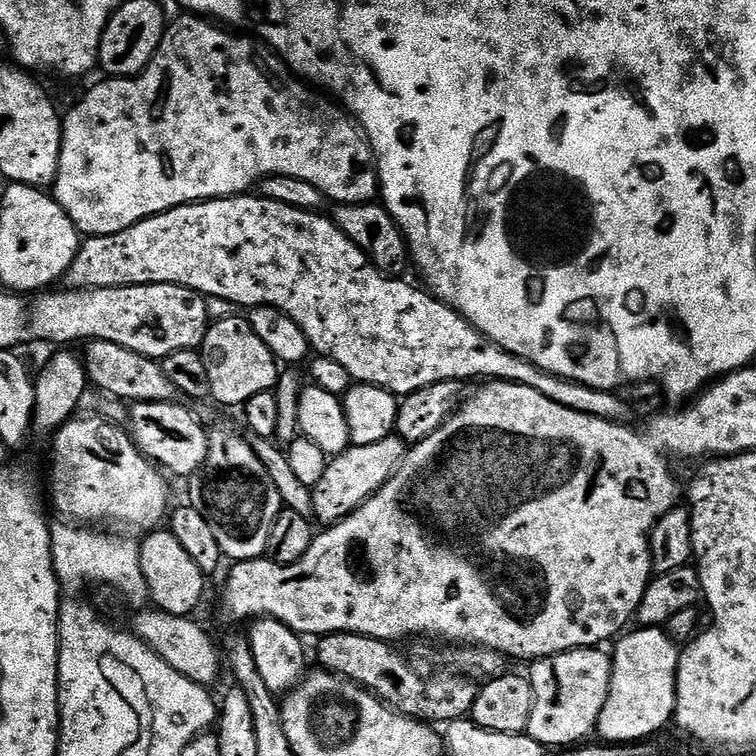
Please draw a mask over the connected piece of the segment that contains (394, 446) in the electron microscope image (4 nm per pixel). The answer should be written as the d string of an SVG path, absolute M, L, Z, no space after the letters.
M393 434L382 438L382 442L352 444L345 452L331 457L322 478L318 478L318 482L312 488L312 516L317 521L320 519L321 525L324 526L345 520L396 473L396 467L403 460L405 451L404 441Z

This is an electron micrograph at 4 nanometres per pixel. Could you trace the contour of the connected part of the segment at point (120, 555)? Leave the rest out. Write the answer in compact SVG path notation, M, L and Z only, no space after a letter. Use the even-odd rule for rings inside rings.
M72 522L60 523L64 524L51 525L52 561L56 567L56 577L60 579L65 589L80 588L83 584L109 584L136 604L149 599L146 578L142 574L140 546L135 539L127 540L124 537L127 535L124 534L93 530L91 527L77 526Z

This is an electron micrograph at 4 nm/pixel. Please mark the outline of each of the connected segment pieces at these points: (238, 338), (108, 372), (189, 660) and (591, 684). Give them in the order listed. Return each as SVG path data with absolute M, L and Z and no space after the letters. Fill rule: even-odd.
M243 315L213 319L198 351L202 362L206 362L206 375L210 377L210 397L213 401L242 406L254 398L254 394L275 389L278 361L274 354L270 354L270 350L266 350L266 342L254 334L254 326L250 326Z
M89 340L85 348L88 349L82 352L82 359L91 387L93 389L101 388L108 398L132 404L177 399L178 393L174 382L170 382L170 378L166 378L166 374L153 357L143 356L134 350L126 350L126 346L118 346L114 342L105 340Z
M159 610L151 611L138 613L136 621L130 624L131 631L153 652L157 652L171 668L178 670L178 674L190 678L190 682L195 684L212 686L220 672L220 660L222 664L217 641L215 644L211 634L202 625L195 624L195 619L187 616L169 616L168 613Z
M599 647L575 648L557 656L547 656L541 660L531 661L526 675L532 681L534 690L534 710L530 710L530 722L527 735L533 736L537 742L549 749L567 749L579 745L589 739L588 735L596 732L596 723L602 714L602 706L606 706L606 698L612 681L612 656L604 653Z

